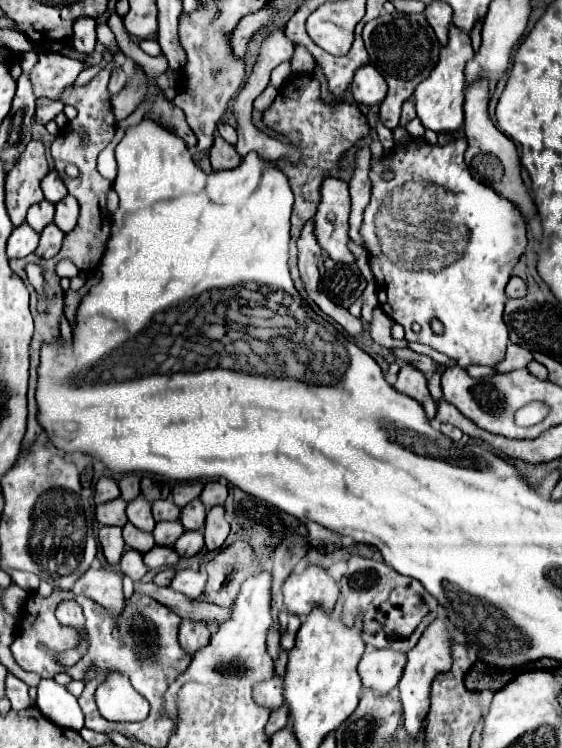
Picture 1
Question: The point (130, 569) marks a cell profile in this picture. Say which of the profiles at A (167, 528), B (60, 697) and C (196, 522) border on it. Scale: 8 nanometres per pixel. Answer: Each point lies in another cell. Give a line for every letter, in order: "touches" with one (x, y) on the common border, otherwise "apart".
A: apart
B: apart
C: apart

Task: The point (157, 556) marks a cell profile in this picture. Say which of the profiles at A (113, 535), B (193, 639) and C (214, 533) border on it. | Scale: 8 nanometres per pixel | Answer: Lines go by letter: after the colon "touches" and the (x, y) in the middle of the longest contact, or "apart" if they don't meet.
A: apart
B: apart
C: apart

